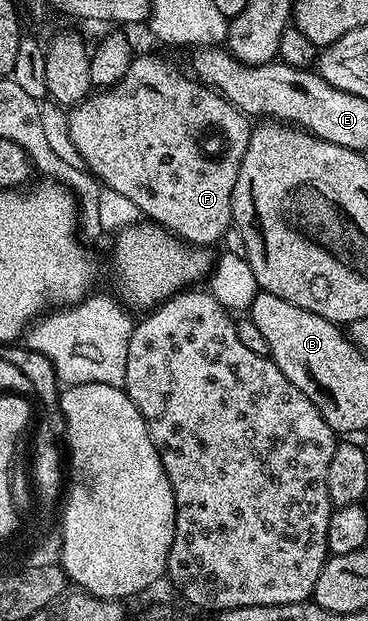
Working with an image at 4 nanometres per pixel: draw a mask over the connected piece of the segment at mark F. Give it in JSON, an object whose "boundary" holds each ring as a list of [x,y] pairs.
{"boundary":[[[138,55],[131,62],[127,74],[123,74],[123,78],[114,88],[94,91],[86,96],[81,103],[73,105],[68,113],[70,138],[75,144],[75,149],[82,156],[84,167],[92,172],[104,187],[117,190],[124,197],[131,198],[142,217],[148,218],[160,228],[166,228],[173,235],[179,236],[183,240],[188,240],[190,244],[200,244],[202,246],[214,246],[213,244],[215,244],[217,246],[222,243],[225,232],[228,231],[233,222],[231,194],[235,190],[235,178],[239,176],[239,162],[243,162],[243,154],[247,150],[251,120],[245,113],[240,112],[235,105],[227,102],[227,98],[223,98],[218,92],[205,87],[204,84],[196,79],[186,76],[180,76],[161,56]]]}

